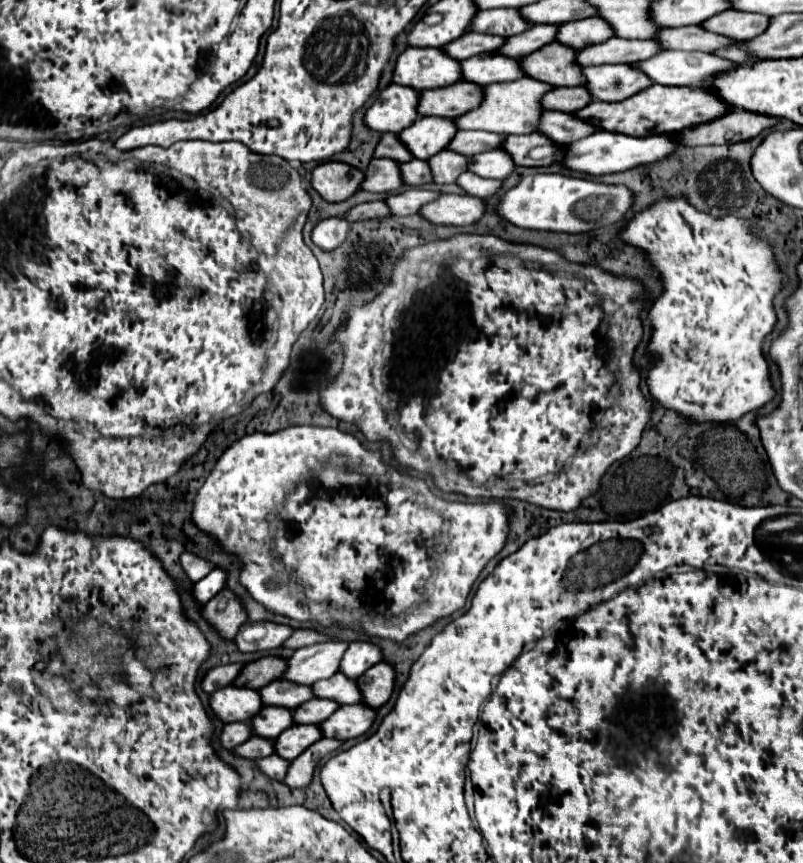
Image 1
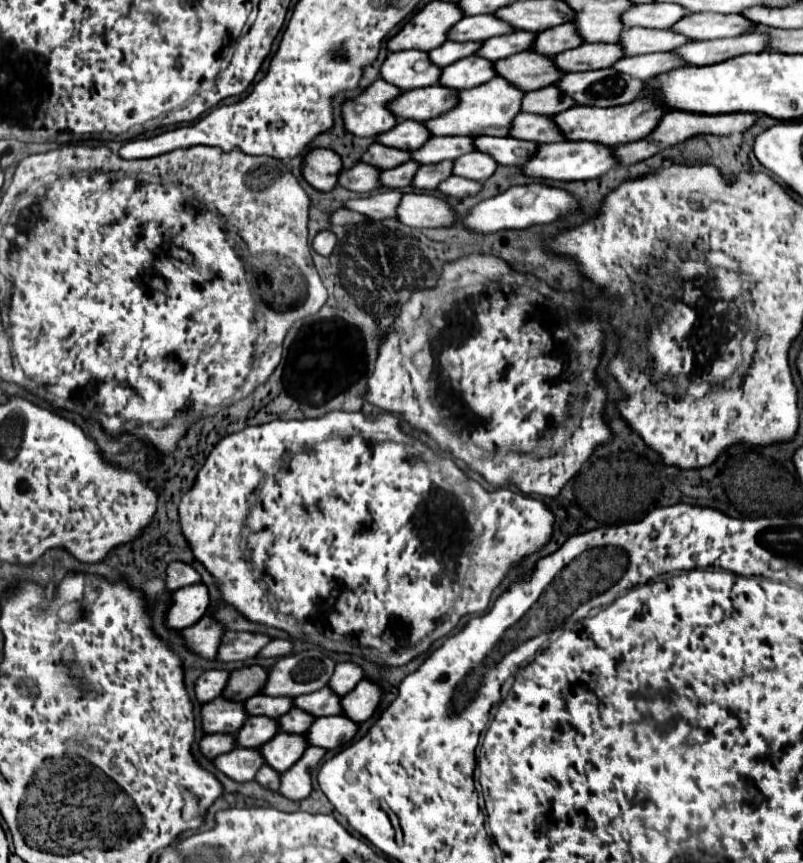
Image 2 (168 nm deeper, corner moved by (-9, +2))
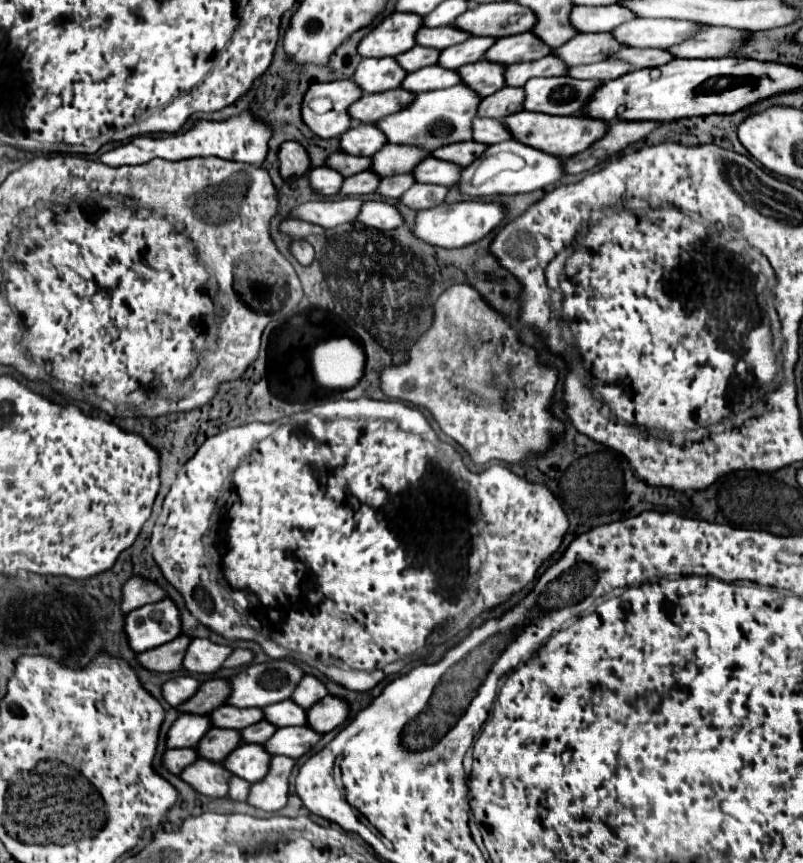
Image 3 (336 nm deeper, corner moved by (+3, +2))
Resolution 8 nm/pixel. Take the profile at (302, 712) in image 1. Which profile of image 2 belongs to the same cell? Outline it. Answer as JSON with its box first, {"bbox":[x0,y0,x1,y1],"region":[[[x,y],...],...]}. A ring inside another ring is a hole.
{"bbox":[277,711,313,733],"region":[[[289,711],[283,717],[277,719],[279,731],[287,731],[287,733],[303,733],[309,729],[309,725],[313,723],[313,719],[309,719],[309,715],[301,715],[301,711]]]}

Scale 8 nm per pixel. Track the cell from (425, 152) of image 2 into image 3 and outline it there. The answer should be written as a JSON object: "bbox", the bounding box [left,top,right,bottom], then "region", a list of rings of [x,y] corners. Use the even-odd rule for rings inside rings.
{"bbox":[371,143,431,177],"region":[[[389,143],[373,155],[371,169],[381,177],[409,173],[413,171],[413,167],[417,167],[417,163],[421,163],[427,157],[431,157],[431,151],[425,151],[423,147],[405,147]]]}

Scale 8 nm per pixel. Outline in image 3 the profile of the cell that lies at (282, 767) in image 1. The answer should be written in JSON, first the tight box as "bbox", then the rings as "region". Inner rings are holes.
{"bbox":[229,777,249,801],"region":[[[233,777],[231,783],[229,783],[229,797],[235,799],[235,801],[245,801],[247,795],[249,795],[249,783],[245,783],[243,779],[237,779]]]}

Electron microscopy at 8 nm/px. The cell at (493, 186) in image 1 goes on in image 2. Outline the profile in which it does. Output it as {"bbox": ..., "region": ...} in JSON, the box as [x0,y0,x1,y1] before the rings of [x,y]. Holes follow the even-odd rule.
{"bbox":[437,175,481,199],"region":[[[451,175],[449,179],[441,181],[441,185],[437,185],[437,191],[441,195],[455,197],[455,199],[463,199],[463,197],[475,195],[475,193],[479,193],[479,189],[481,189],[481,183],[469,181],[469,179],[461,179],[461,177],[455,177],[455,175]]]}

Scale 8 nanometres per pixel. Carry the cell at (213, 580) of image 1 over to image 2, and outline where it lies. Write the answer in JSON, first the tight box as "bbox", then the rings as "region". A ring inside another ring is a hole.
{"bbox":[165,583,209,631],"region":[[[197,583],[183,589],[177,589],[171,595],[171,607],[165,615],[165,627],[171,631],[183,631],[191,625],[195,625],[209,607],[209,595],[207,587]]]}

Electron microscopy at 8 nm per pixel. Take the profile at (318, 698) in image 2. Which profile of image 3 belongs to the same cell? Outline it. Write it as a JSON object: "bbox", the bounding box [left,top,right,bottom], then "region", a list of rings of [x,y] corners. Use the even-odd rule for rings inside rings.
{"bbox":[263,699,307,727],"region":[[[291,699],[263,707],[265,719],[271,721],[275,727],[289,727],[289,725],[305,725],[307,723],[307,711],[303,707],[297,707]]]}

